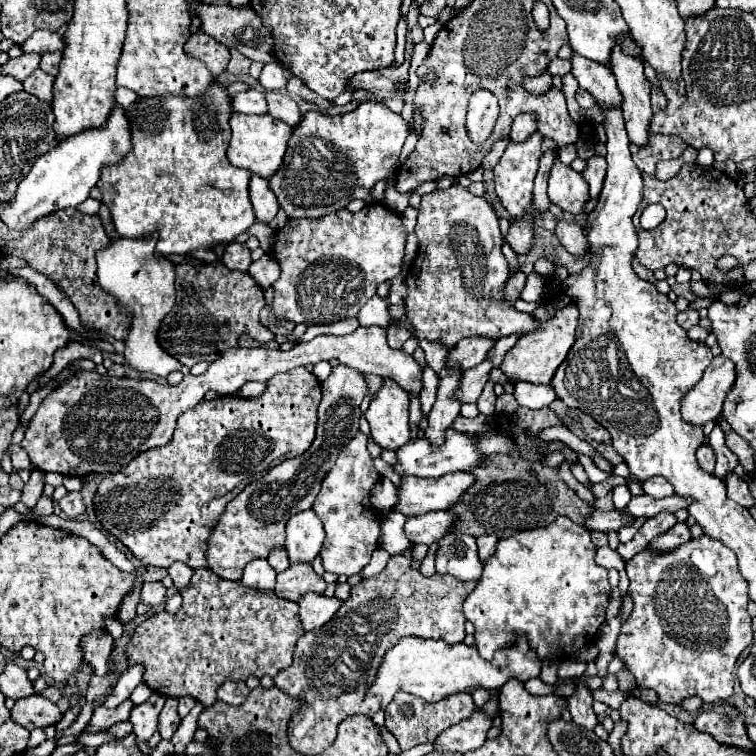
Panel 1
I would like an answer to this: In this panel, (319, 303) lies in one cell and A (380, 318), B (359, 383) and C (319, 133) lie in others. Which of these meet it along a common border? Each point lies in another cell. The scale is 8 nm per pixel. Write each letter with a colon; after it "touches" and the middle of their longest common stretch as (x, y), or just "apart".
A: touches (364, 305)
B: apart
C: touches (318, 218)

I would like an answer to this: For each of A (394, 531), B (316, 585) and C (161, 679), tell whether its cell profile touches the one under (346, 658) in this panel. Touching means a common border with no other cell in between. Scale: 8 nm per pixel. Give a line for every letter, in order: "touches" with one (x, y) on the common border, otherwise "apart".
A: touches (401, 552)
B: apart
C: touches (292, 657)

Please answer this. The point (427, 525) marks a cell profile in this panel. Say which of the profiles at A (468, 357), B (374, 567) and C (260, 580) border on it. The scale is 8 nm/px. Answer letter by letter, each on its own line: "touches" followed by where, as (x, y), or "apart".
A: apart
B: apart
C: apart

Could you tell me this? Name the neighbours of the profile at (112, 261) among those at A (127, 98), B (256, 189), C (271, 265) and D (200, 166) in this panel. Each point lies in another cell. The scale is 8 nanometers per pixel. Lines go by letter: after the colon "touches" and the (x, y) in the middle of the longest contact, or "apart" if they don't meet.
A: apart
B: apart
C: apart
D: touches (147, 235)

